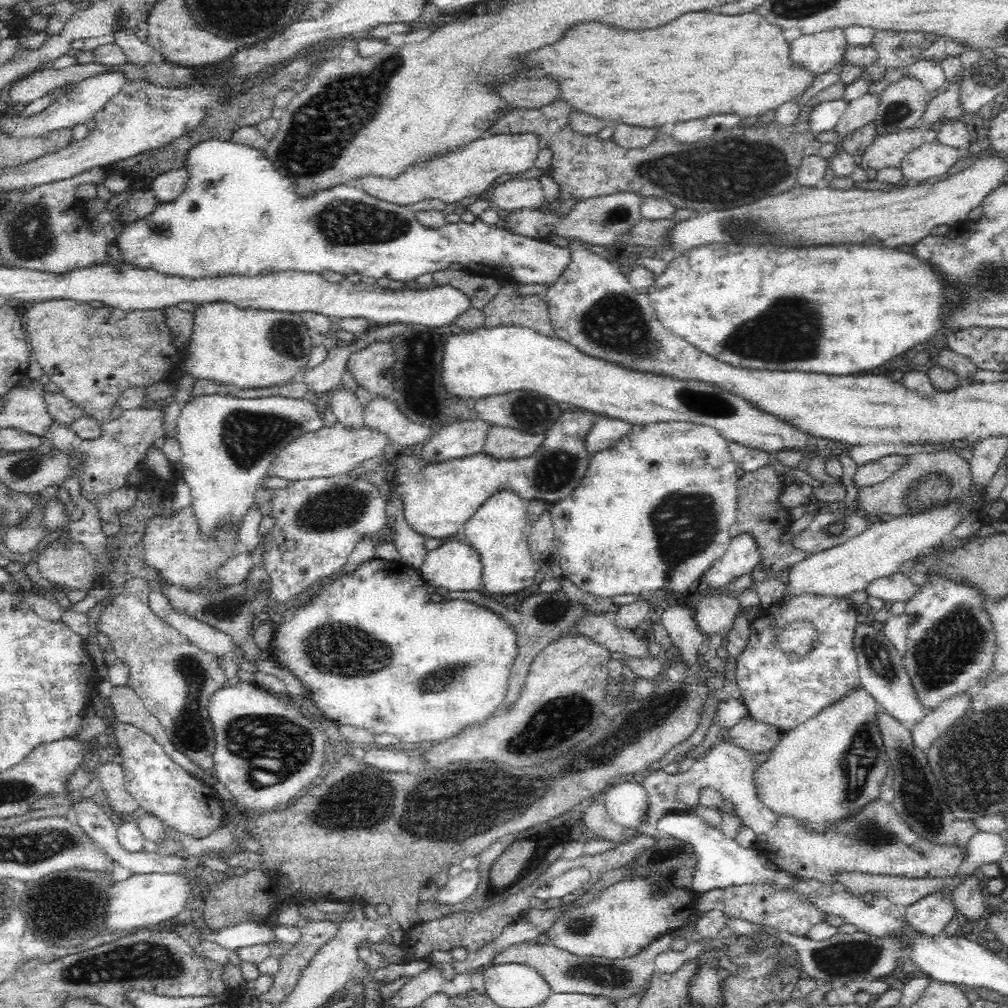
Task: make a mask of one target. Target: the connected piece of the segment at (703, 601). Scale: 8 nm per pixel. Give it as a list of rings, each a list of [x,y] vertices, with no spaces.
[[[703,587],[697,596],[698,604],[693,619],[704,636],[716,633],[724,636],[728,633],[732,619],[740,609],[739,602],[733,596],[718,593],[708,587]]]

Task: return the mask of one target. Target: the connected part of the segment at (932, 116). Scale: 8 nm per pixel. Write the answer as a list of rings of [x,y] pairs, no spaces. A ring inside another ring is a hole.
[[[956,80],[949,84],[943,93],[932,98],[923,115],[919,118],[919,126],[929,129],[936,122],[942,123],[958,117],[963,114],[958,103],[959,85]]]

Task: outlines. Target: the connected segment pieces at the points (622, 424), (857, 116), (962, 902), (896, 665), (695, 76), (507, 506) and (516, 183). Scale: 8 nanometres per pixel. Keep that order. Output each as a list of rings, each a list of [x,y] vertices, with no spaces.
[[[602,418],[586,436],[586,449],[591,455],[603,452],[630,432],[632,424],[620,419]]]
[[[864,94],[856,100],[847,103],[847,107],[836,123],[831,133],[825,137],[833,143],[842,143],[852,131],[862,128],[866,123],[875,120],[876,110],[878,108],[878,95]]]
[[[979,871],[966,878],[960,886],[952,892],[952,899],[957,912],[966,916],[966,920],[976,920],[984,914],[988,914],[990,907],[985,900],[987,893],[984,888],[984,879]]]
[[[864,623],[856,626],[854,634],[854,649],[857,655],[861,688],[876,700],[881,710],[896,718],[908,729],[920,724],[929,711],[918,697],[912,680],[905,672],[903,659],[892,642],[888,640],[883,631],[878,631]]]
[[[714,10],[687,12],[656,30],[642,32],[616,32],[605,24],[584,24],[574,28],[564,40],[554,46],[540,48],[534,60],[540,60],[540,70],[544,76],[556,76],[562,80],[560,98],[570,102],[570,107],[594,114],[600,118],[610,118],[630,126],[654,128],[658,124],[682,120],[694,120],[710,114],[734,114],[738,118],[762,116],[767,110],[777,109],[788,101],[800,98],[817,76],[808,67],[796,66],[789,56],[788,42],[782,35],[780,25],[770,23],[764,16],[740,13],[736,16],[722,16]]]
[[[507,490],[490,496],[472,518],[464,524],[462,534],[467,543],[480,555],[482,563],[481,592],[486,594],[518,594],[534,584],[536,566],[527,543],[530,524],[527,519],[527,502]]]
[[[514,178],[496,185],[491,202],[501,213],[520,209],[536,210],[546,204],[540,180],[536,178]]]

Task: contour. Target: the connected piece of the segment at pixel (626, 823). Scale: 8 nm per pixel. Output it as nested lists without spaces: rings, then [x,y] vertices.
[[[616,781],[600,798],[611,819],[623,827],[635,827],[646,821],[648,793],[640,782]]]

